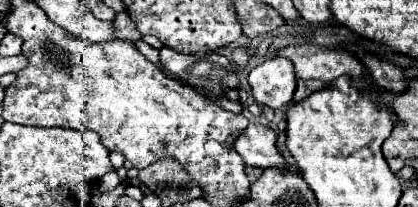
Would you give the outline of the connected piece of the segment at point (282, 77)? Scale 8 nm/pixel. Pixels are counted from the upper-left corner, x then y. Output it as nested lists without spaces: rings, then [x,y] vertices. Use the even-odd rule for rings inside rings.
[[[270,58],[252,68],[248,82],[252,96],[270,108],[286,106],[296,90],[294,68],[286,58]]]

